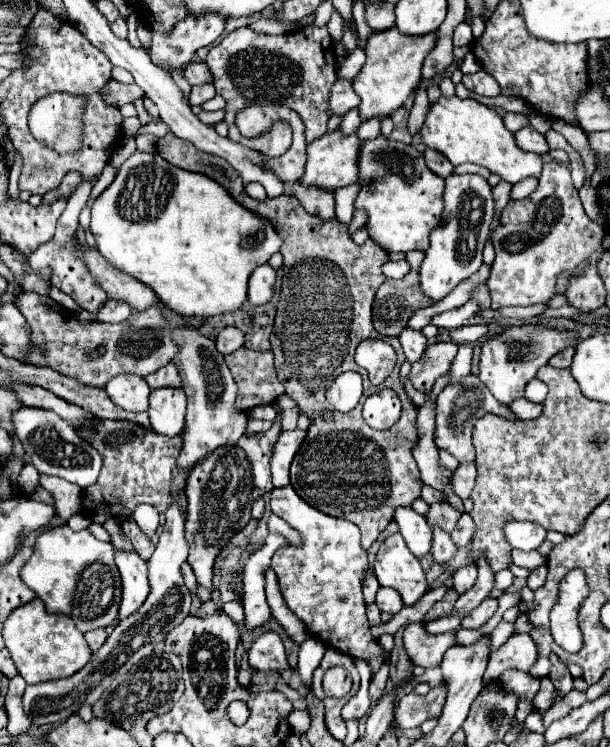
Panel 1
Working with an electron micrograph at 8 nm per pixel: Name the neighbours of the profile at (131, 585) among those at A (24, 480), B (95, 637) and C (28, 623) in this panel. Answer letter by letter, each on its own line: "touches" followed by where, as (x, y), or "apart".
A: apart
B: apart
C: apart

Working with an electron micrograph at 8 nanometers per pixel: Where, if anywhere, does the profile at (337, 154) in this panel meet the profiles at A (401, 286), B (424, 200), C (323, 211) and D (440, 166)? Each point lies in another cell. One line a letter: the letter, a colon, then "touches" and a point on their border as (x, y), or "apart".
A: apart
B: touches (356, 161)
C: touches (314, 187)
D: apart

